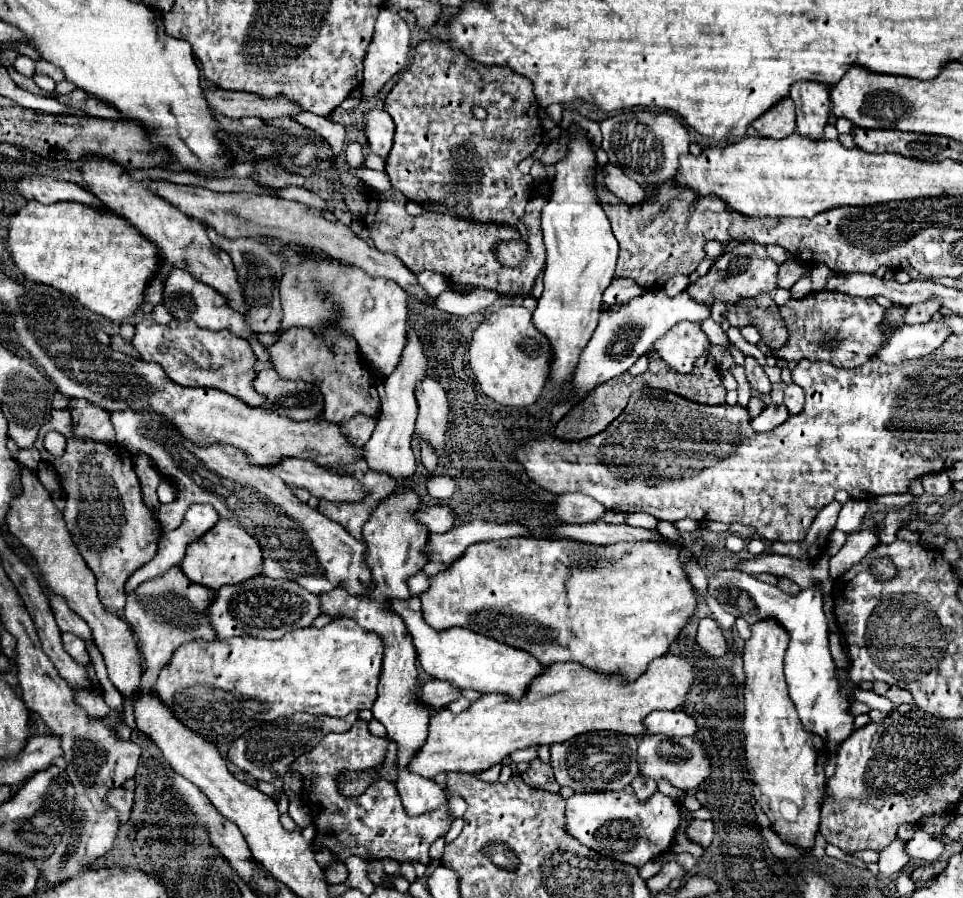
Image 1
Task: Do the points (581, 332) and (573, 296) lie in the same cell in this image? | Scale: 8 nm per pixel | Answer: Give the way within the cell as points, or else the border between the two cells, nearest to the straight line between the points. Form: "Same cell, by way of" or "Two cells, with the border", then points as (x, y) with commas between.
Same cell, by way of (579, 330)

